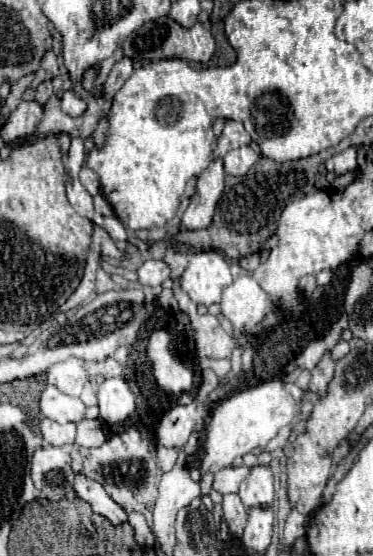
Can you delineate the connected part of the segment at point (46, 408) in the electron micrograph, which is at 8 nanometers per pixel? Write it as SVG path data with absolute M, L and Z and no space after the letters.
M47 385L41 393L41 413L59 423L79 423L85 417L85 405L79 399L61 393L57 387Z

